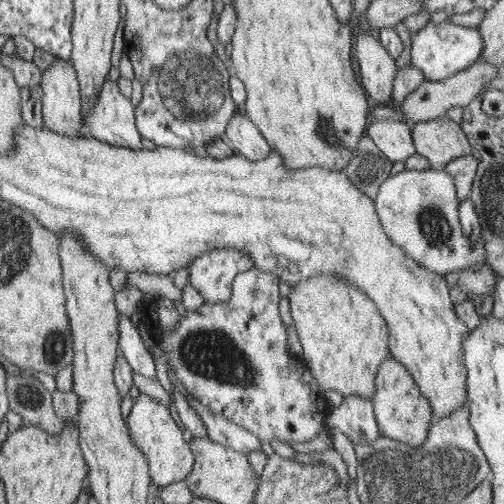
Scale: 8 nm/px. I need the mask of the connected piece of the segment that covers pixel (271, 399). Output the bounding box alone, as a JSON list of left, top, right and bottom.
[158,268,332,444]

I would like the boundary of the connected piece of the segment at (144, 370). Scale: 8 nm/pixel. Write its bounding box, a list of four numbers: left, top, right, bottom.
[120,313,156,378]

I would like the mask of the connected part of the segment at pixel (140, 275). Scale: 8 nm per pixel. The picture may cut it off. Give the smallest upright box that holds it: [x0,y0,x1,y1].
[126,272,181,301]

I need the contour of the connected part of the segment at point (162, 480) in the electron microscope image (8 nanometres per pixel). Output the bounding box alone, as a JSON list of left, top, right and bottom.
[128,393,195,490]

